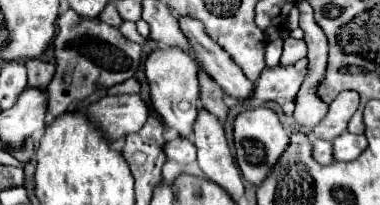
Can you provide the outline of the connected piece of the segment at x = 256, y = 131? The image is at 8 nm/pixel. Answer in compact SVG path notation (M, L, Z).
M255 108L241 112L235 120L233 140L237 150L237 164L243 172L243 178L253 186L259 186L259 182L263 182L263 178L271 174L271 166L275 166L279 154L283 154L283 150L287 150L287 146L291 144L289 134L283 130L277 114L269 108Z

